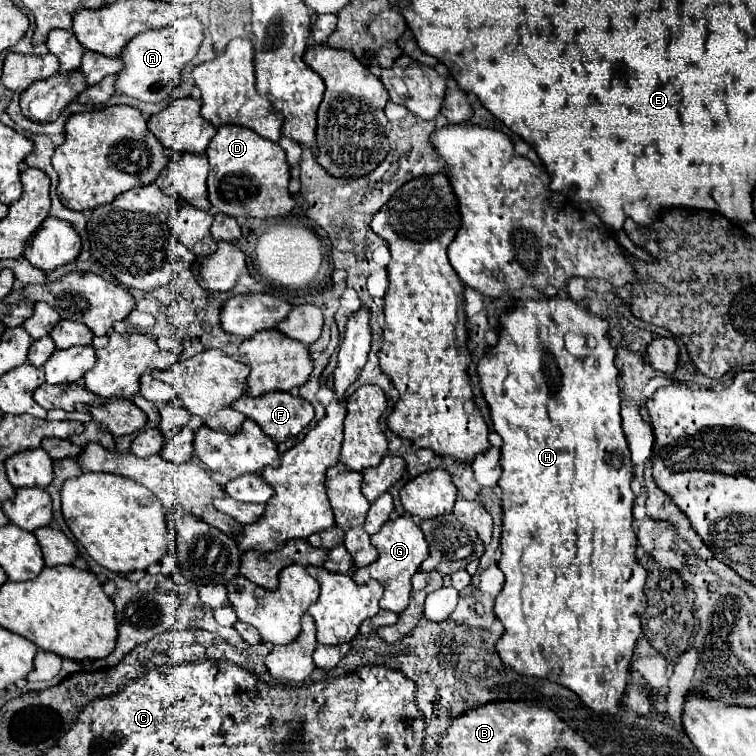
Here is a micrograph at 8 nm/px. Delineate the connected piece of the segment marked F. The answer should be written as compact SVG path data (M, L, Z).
M269 392L257 398L245 394L233 402L233 408L255 420L276 443L295 438L313 420L313 406L289 392Z

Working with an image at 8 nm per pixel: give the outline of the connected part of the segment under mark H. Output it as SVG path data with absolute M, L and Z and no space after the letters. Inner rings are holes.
M551 296L551 298L539 298L539 300L525 300L517 304L515 308L507 310L499 318L501 332L499 342L485 350L485 354L477 362L477 376L481 384L483 398L489 406L489 418L493 422L493 430L503 438L501 448L501 478L499 488L503 490L501 496L501 508L503 508L503 532L501 532L501 560L499 568L505 574L505 584L495 598L495 616L503 622L505 632L495 644L495 650L501 658L501 662L525 676L545 678L549 682L561 684L575 692L581 702L599 714L611 714L615 716L621 708L621 698L627 688L627 676L629 666L633 660L633 648L637 638L641 636L641 620L639 614L647 606L647 598L643 594L645 586L645 568L637 562L635 556L635 532L633 532L633 500L635 494L631 490L631 478L633 478L633 464L629 458L627 438L621 430L621 414L619 414L619 386L617 386L617 368L613 364L615 360L615 348L609 340L609 322L595 316L589 310L583 310L583 306L573 298L563 296Z

